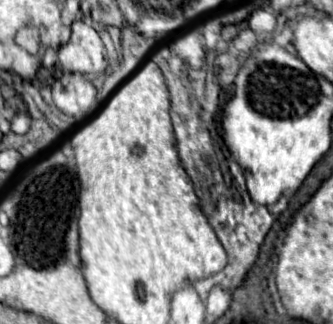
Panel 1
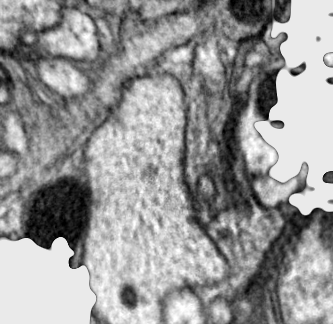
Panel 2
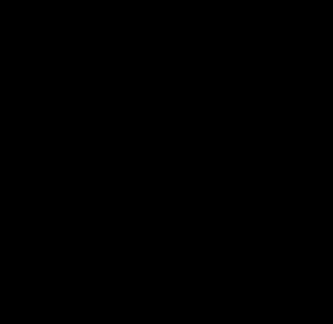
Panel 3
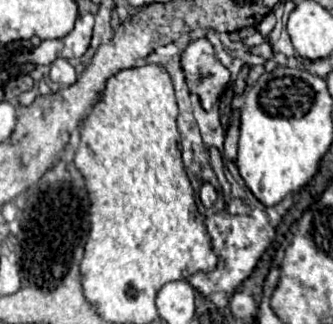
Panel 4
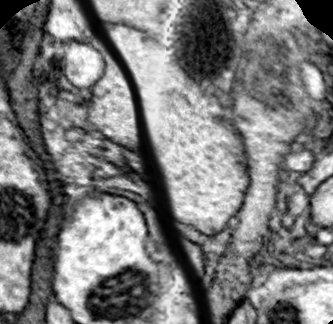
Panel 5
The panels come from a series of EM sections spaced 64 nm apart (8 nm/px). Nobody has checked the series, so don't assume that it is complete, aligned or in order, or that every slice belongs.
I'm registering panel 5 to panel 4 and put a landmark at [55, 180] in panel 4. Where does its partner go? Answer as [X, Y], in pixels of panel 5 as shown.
[223, 75]

